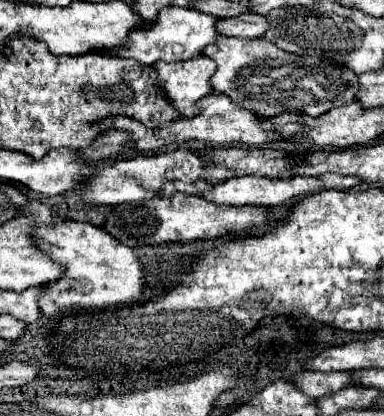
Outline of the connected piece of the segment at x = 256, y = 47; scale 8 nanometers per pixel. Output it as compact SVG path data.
M218 35L202 53L218 65L216 73L210 77L210 87L216 93L228 95L234 105L256 117L276 117L280 113L306 113L318 117L338 105L354 101L358 89L358 75L350 69L320 63L314 57L286 53L262 37L244 39Z

